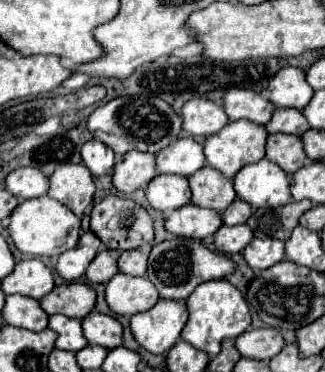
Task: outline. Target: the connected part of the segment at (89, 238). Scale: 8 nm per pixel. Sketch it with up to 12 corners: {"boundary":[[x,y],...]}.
{"boundary":[[86,232],[76,248],[56,260],[56,272],[66,282],[84,276],[98,254],[100,240]]}

